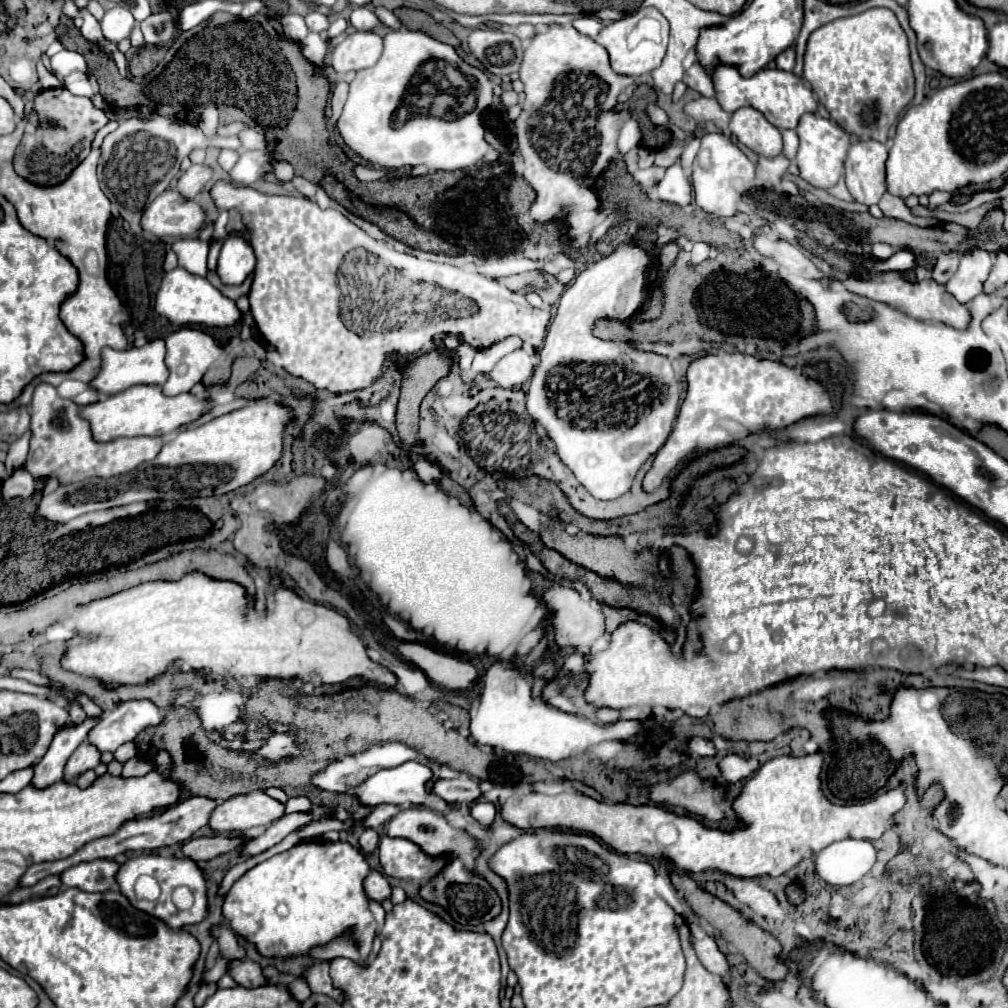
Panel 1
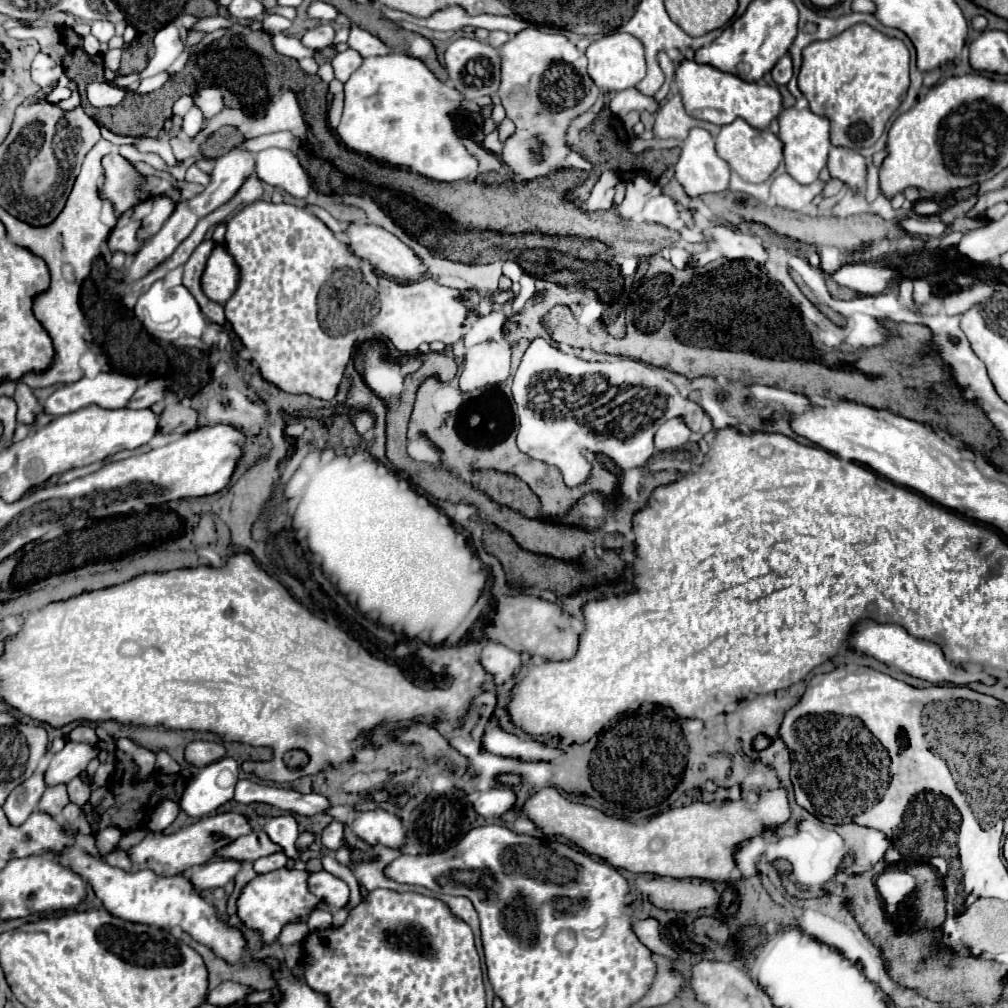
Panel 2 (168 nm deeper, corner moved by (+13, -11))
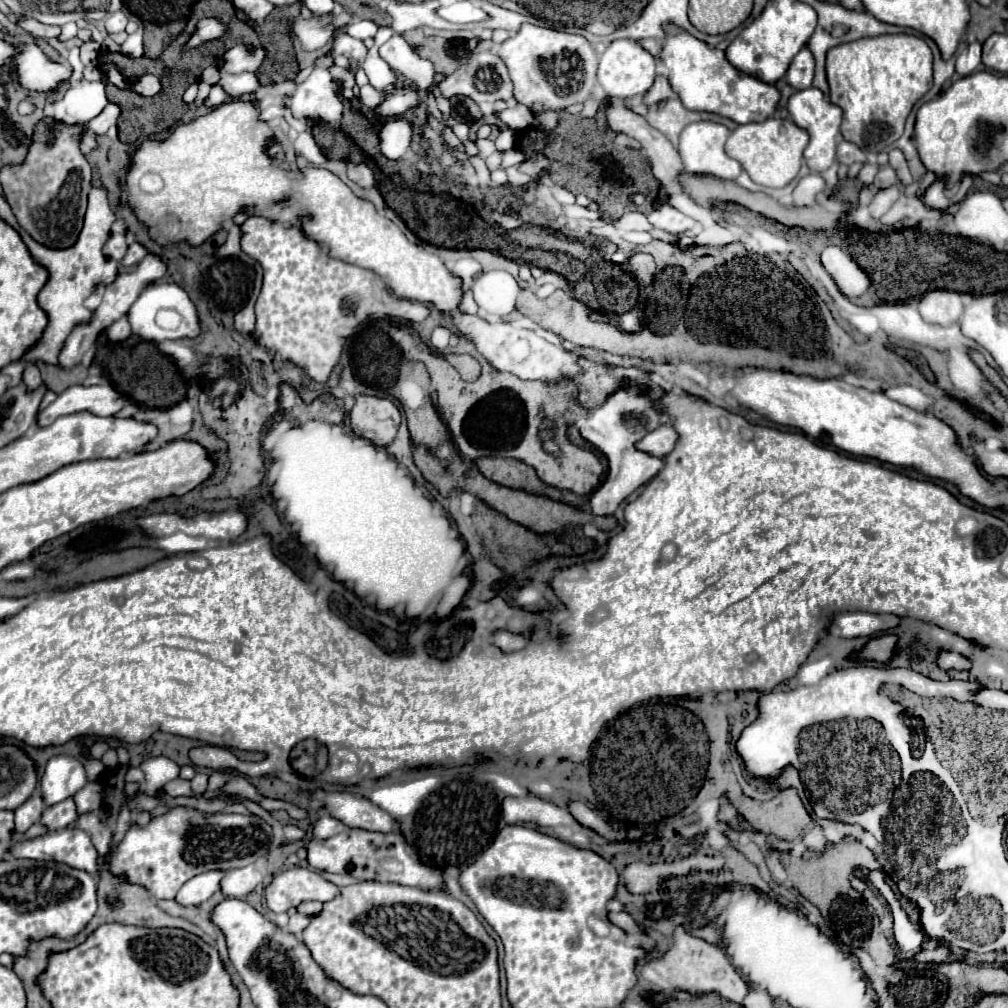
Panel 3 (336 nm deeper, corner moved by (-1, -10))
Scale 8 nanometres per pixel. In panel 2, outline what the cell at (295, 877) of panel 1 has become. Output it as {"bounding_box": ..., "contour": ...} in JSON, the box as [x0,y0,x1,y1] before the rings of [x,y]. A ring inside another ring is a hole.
{"bounding_box":[237,866,321,946],"contour":[[[287,866],[267,872],[267,874],[257,874],[251,882],[247,882],[237,898],[237,916],[239,920],[261,934],[263,944],[271,946],[273,942],[279,942],[279,934],[287,924],[293,922],[307,922],[309,916],[317,910],[321,904],[321,898],[309,892],[307,878],[311,872],[307,870],[289,870]]]}

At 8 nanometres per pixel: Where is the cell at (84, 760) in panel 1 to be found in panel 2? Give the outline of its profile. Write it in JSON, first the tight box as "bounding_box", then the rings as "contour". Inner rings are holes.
{"bounding_box":[39,784,69,816],"contour":[[[55,784],[55,786],[49,786],[45,790],[45,794],[39,802],[39,810],[47,812],[47,814],[53,814],[53,816],[59,816],[67,802],[69,802],[67,786],[65,784]]]}

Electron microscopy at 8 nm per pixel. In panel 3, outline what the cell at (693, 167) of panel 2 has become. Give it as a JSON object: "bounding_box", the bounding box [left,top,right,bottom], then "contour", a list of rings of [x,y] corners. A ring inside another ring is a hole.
{"bounding_box":[679,121,739,179],"contour":[[[713,121],[689,123],[679,135],[679,155],[687,173],[705,173],[719,179],[737,179],[739,161],[727,157],[725,141],[729,129]]]}

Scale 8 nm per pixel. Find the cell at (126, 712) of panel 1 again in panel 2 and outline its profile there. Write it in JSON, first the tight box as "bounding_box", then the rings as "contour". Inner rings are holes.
{"bounding_box":[45,738,117,786],"contour":[[[113,738],[109,740],[97,740],[93,744],[89,742],[71,742],[67,740],[65,748],[55,754],[55,758],[49,762],[45,770],[45,782],[47,786],[53,784],[67,784],[75,776],[79,776],[91,760],[99,756],[99,752],[113,752],[117,748],[117,742]]]}

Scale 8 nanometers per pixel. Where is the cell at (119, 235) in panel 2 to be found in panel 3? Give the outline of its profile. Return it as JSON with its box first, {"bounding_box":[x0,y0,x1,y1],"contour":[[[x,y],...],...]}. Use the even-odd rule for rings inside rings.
{"bounding_box":[103,235,127,261],"contour":[[[111,235],[109,237],[109,241],[105,243],[105,247],[103,247],[103,253],[105,253],[105,257],[109,257],[109,259],[115,259],[115,261],[121,261],[123,257],[125,257],[125,253],[127,253],[127,241],[125,241],[125,235]]]}

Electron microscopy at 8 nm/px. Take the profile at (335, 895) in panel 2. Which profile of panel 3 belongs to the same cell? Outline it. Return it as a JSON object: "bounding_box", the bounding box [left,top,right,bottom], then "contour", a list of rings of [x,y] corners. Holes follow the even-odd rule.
{"bounding_box":[265,867,337,913],"contour":[[[293,867],[269,879],[265,887],[265,899],[271,911],[283,913],[299,905],[299,901],[329,901],[331,897],[335,897],[337,889],[337,885],[321,879],[317,873]]]}

